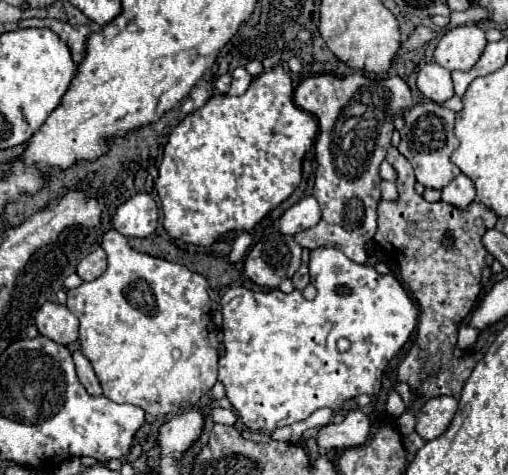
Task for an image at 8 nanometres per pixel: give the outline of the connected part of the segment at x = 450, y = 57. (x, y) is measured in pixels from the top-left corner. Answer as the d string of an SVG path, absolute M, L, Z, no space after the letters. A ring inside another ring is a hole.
M469 24L449 30L435 48L435 62L447 70L471 70L485 48L485 30Z

